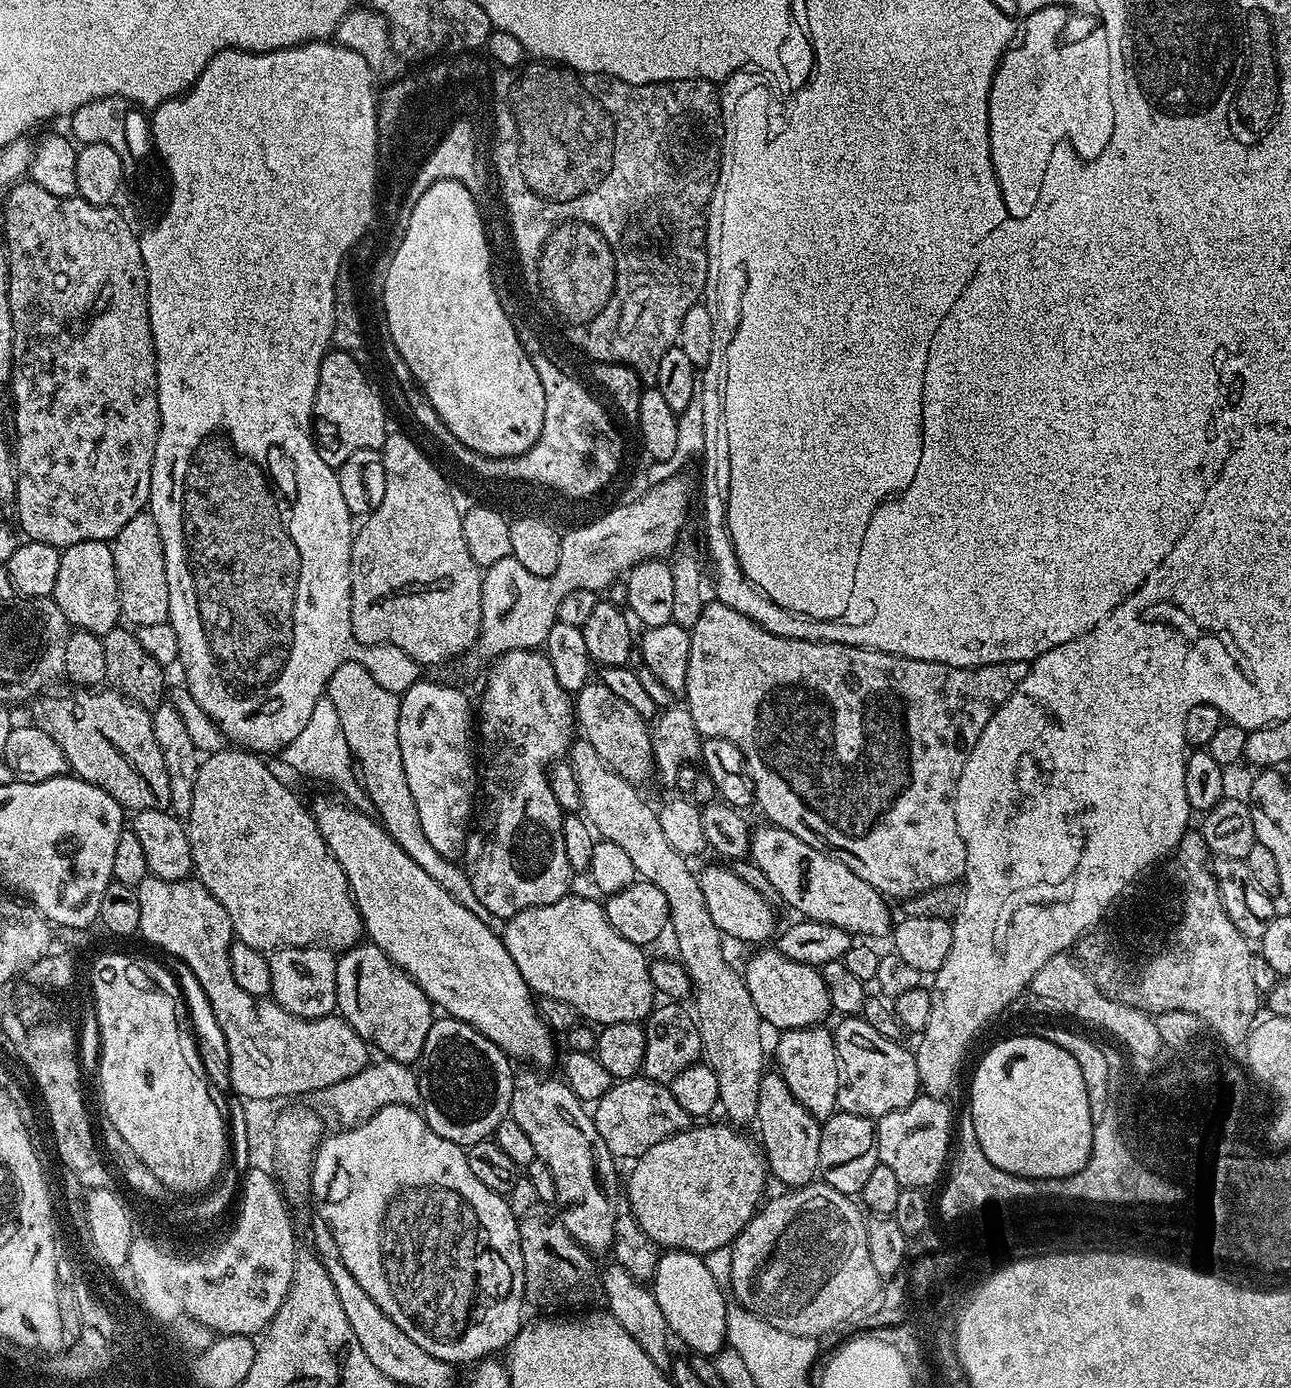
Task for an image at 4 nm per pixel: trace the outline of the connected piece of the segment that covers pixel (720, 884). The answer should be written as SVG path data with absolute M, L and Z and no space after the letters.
M723 863L712 864L709 868L699 869L698 879L702 886L702 898L706 898L706 910L710 910L710 918L714 918L714 926L725 936L733 936L736 940L745 940L752 946L760 946L763 940L768 940L777 931L776 916L773 905L762 898L754 890L754 886L746 886L742 878L731 867Z

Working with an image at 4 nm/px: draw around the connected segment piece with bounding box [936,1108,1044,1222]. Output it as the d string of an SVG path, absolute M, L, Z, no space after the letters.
M964 1109L964 1112L959 1113L956 1124L956 1133L954 1136L954 1153L949 1163L945 1180L943 1181L944 1188L940 1194L938 1202L936 1201L937 1213L945 1219L946 1222L957 1220L957 1215L961 1214L962 1210L974 1210L980 1208L984 1201L989 1201L994 1204L1001 1204L1008 1201L1012 1196L1033 1196L1044 1194L1044 1179L1027 1179L1025 1176L1012 1175L1008 1171L1000 1170L998 1166L994 1166L986 1154L982 1154L982 1146L979 1145L978 1136L974 1131L974 1120L971 1109Z

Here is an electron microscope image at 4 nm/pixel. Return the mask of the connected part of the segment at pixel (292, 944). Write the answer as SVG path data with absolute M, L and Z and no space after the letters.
M223 750L205 755L200 762L198 782L194 782L194 803L190 805L190 814L186 817L188 841L192 851L192 866L199 883L218 902L222 902L222 910L230 914L230 922L235 939L246 946L254 946L259 952L271 954L277 948L310 948L319 946L333 950L347 950L361 943L365 935L364 920L356 908L356 901L352 899L352 888L348 884L342 866L334 858L332 851L326 846L322 834L316 825L315 815L263 764L257 753L247 750Z

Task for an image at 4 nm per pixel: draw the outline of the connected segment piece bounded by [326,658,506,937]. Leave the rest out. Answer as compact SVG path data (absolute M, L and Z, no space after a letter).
M348 658L344 661L342 670L337 670L330 678L326 689L326 696L332 700L334 707L338 710L339 723L342 725L346 742L352 759L358 765L359 775L367 790L370 801L375 808L375 815L379 823L390 834L410 859L423 870L430 874L454 902L466 906L470 914L475 914L481 922L494 934L503 937L505 921L498 918L498 914L490 914L482 902L473 892L468 890L470 878L465 874L459 863L447 860L426 838L422 831L422 821L418 819L418 806L414 806L414 794L410 794L410 782L406 782L406 770L402 770L402 750L398 746L398 710L400 709L400 696L390 690L382 690L378 682L368 672L363 663L359 664L356 658Z

